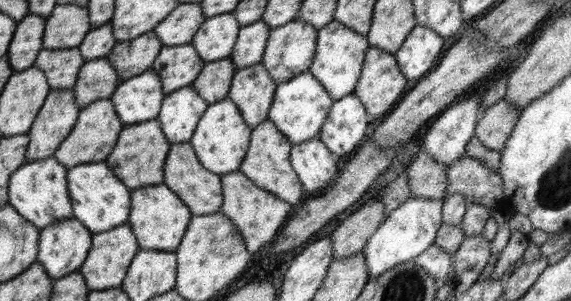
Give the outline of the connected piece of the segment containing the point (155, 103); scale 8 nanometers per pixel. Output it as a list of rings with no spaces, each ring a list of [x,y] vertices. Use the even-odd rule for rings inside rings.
[[[151,68],[120,82],[110,101],[128,126],[157,118],[165,98],[159,75]]]

